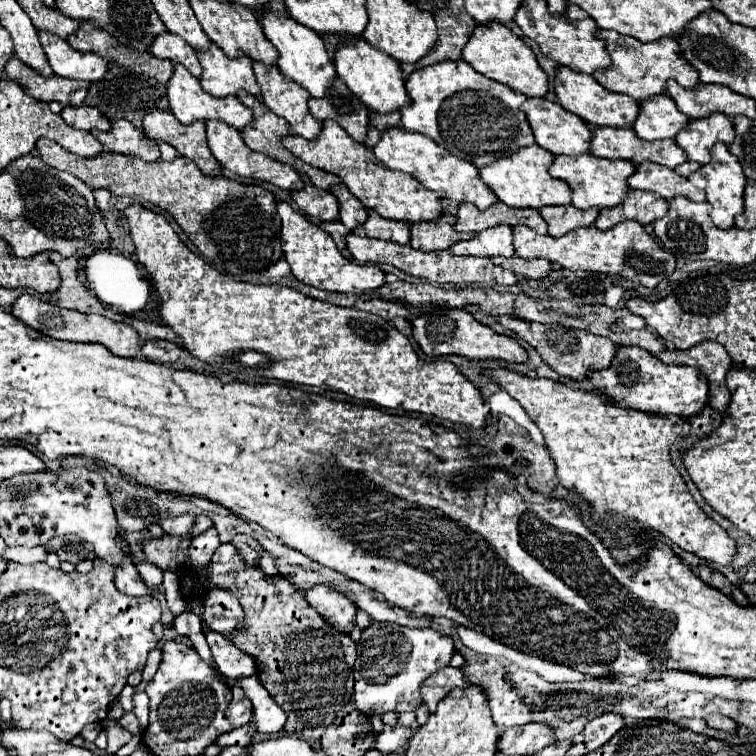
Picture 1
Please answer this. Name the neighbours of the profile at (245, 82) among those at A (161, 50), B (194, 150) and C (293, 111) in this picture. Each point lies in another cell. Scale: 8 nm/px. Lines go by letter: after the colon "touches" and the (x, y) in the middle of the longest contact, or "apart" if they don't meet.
A: touches (199, 64)
B: apart
C: touches (256, 80)

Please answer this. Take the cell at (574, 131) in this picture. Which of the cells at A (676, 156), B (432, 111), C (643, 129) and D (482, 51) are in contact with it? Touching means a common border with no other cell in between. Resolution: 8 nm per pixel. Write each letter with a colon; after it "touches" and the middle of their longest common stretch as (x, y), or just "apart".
A: touches (590, 142)
B: touches (527, 119)
C: apart
D: touches (536, 97)

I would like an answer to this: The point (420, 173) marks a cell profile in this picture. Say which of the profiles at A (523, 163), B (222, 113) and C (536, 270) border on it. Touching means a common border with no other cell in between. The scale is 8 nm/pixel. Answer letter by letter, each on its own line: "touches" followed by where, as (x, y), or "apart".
A: touches (488, 186)
B: apart
C: apart

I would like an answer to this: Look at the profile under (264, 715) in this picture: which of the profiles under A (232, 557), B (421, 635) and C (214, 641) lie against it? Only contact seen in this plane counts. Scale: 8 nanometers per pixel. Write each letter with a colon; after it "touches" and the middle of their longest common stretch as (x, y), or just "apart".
A: touches (273, 700)
B: apart
C: touches (238, 677)

